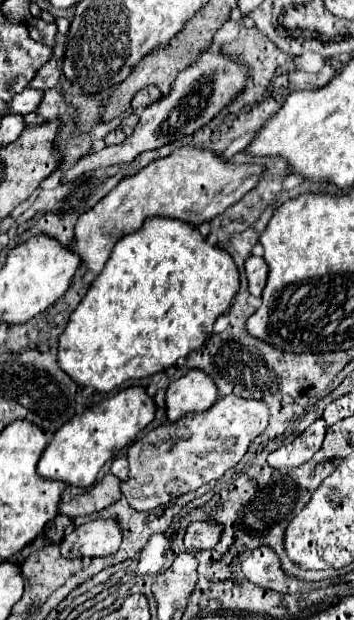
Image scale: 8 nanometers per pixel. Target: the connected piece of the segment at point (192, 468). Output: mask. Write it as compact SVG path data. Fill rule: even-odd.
M225 395L217 399L207 411L187 415L185 419L177 419L177 423L163 423L149 433L143 433L135 445L129 447L129 479L121 481L121 493L127 497L129 505L137 511L151 511L159 505L165 505L187 491L193 491L213 479L219 479L227 469L235 467L245 455L249 443L263 433L269 425L269 407L257 399L241 399L237 395Z

